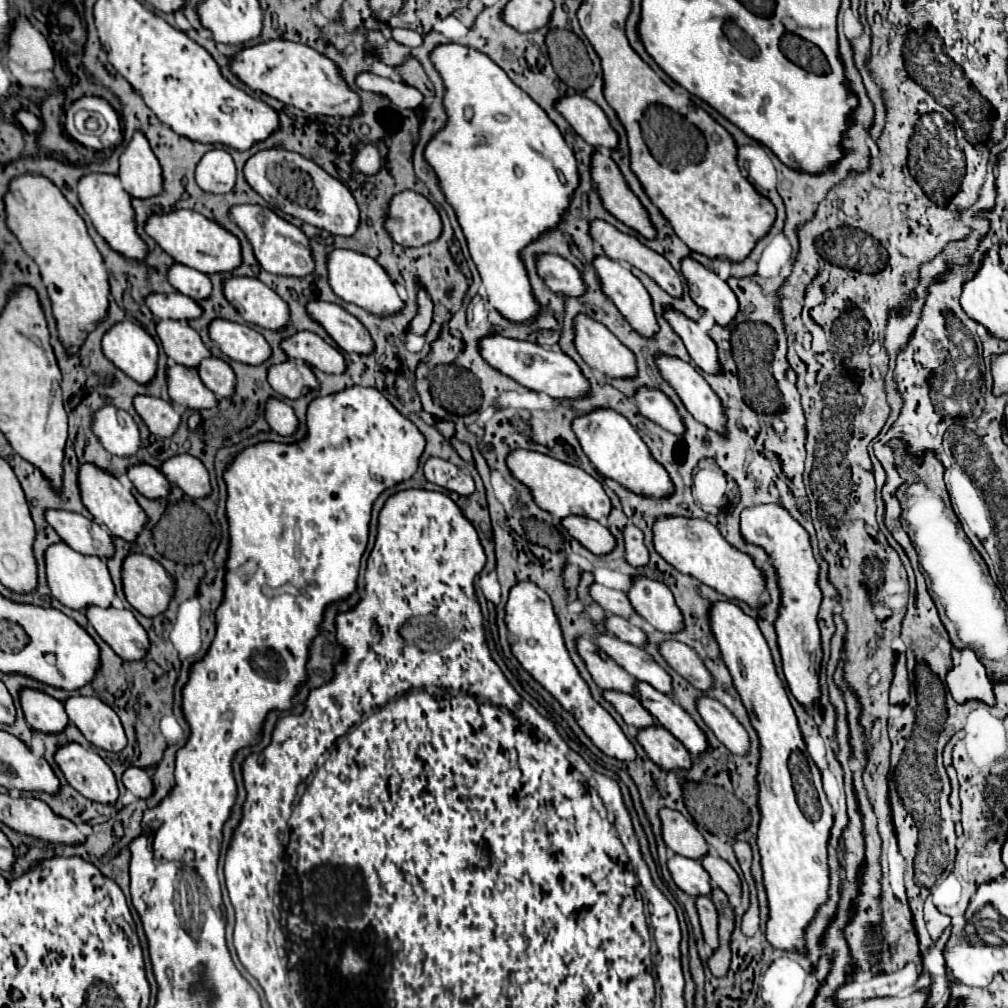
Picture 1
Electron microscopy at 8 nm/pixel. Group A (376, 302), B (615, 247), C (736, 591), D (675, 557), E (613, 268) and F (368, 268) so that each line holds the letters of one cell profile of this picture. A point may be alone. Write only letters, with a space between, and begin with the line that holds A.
A F
B
C D
E

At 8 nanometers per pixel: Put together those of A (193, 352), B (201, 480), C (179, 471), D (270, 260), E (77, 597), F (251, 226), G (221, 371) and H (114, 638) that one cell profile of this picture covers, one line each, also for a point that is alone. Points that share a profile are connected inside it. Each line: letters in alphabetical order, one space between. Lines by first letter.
A
B C
D F
E
G
H

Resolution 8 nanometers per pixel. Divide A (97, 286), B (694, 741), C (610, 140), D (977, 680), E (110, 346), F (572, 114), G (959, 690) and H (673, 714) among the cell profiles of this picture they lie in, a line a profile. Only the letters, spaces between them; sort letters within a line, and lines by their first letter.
A
B H
C F
D G
E

